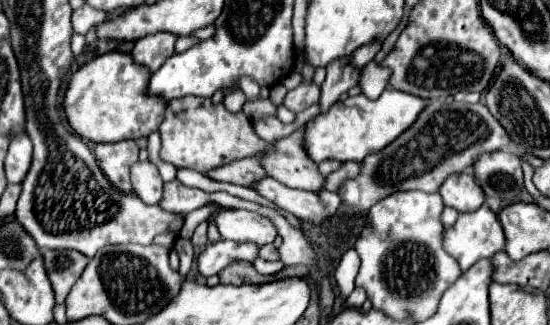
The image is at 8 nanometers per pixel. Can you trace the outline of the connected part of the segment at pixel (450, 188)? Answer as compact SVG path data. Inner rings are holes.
M472 172L448 176L448 180L440 186L440 194L444 204L456 208L458 212L472 212L484 204L484 192Z

